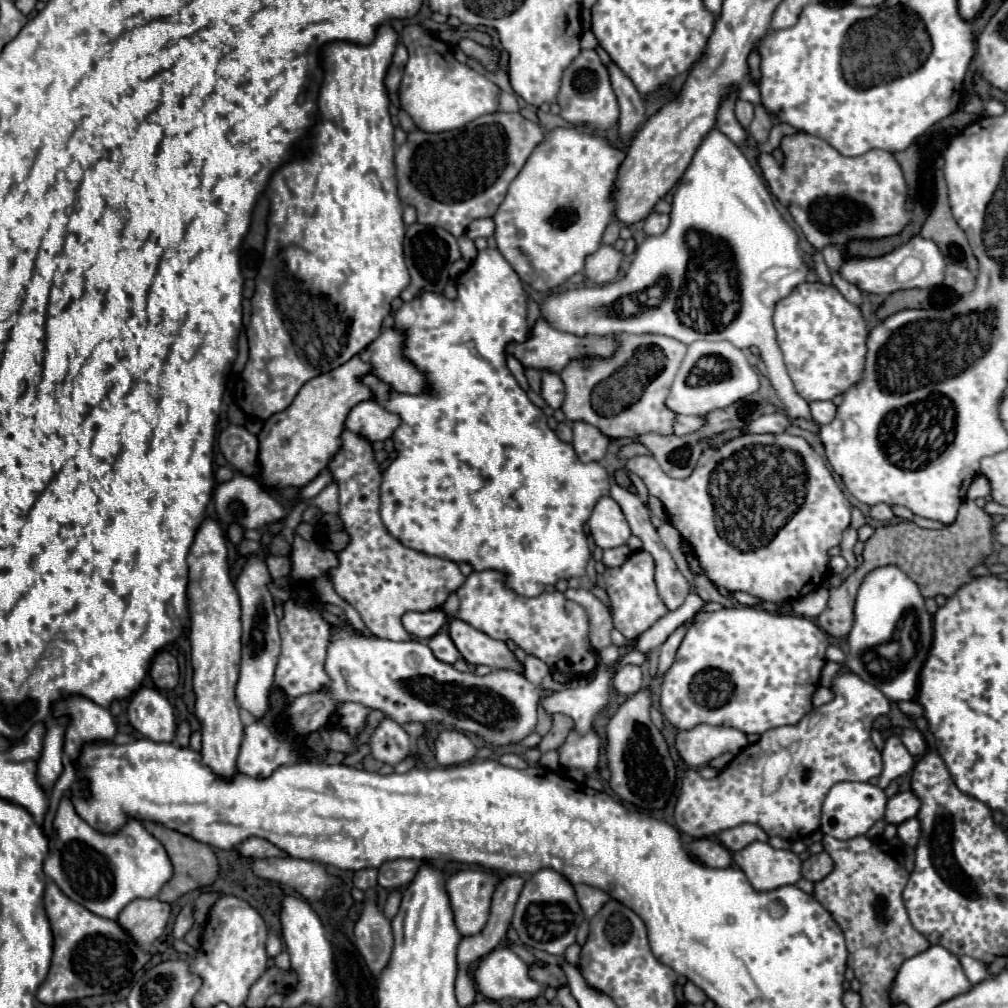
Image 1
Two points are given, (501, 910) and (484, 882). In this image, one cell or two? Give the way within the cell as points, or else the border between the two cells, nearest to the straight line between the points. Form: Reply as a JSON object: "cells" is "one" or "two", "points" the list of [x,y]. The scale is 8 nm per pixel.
{"cells":"two","points":[[461,936],[477,935],[486,926],[490,916],[492,897],[496,892],[496,887],[500,884],[501,875]]}

